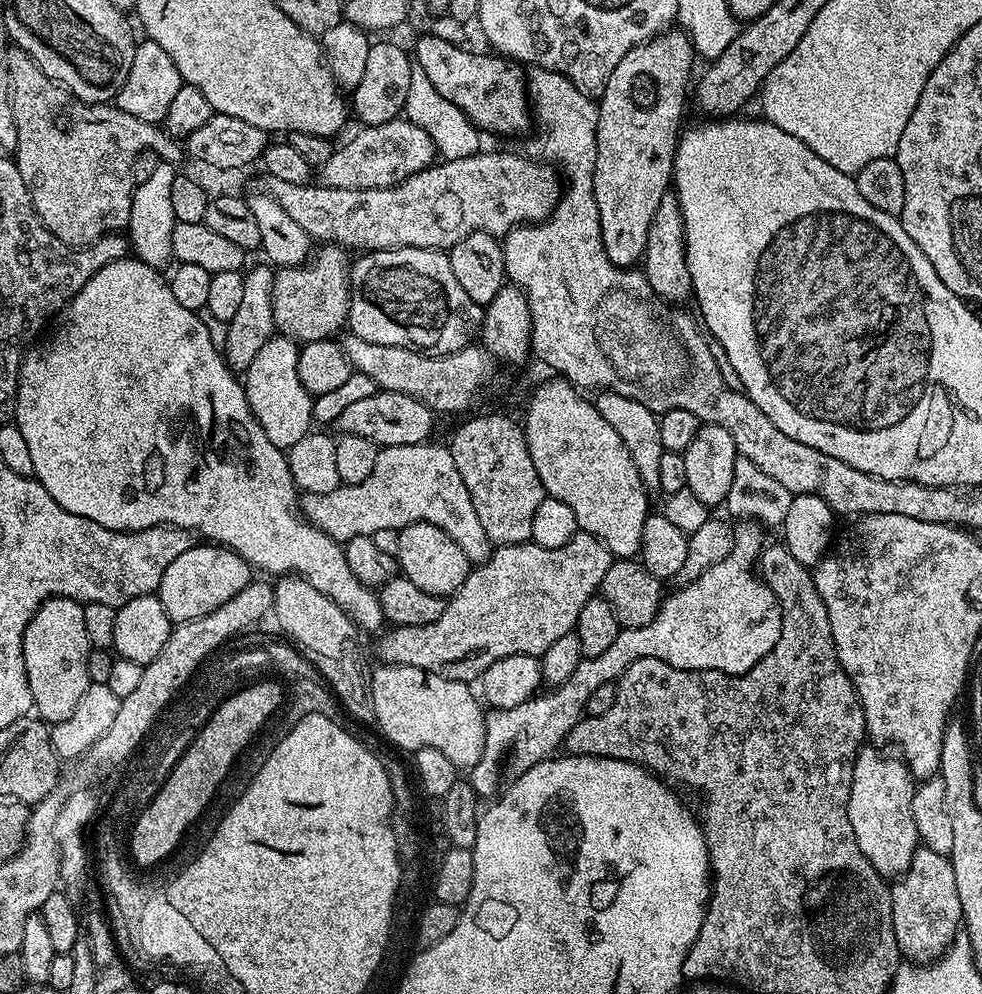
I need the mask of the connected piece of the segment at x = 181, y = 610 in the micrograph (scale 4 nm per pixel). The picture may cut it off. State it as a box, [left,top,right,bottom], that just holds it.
[158,542,254,624]

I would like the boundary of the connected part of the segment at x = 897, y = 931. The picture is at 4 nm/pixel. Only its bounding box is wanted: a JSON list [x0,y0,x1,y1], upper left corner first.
[890,847,964,966]

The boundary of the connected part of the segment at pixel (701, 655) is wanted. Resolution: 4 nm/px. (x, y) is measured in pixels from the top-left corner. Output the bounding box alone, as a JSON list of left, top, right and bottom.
[470,522,782,798]

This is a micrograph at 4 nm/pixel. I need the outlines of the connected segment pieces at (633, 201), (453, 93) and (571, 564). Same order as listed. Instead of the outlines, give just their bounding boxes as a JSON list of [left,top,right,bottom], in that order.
[[594,30,694,268],[414,34,530,133],[379,532,614,682]]

